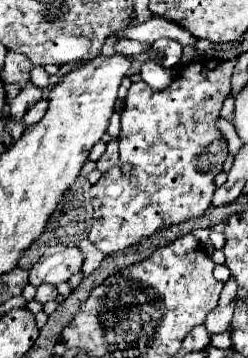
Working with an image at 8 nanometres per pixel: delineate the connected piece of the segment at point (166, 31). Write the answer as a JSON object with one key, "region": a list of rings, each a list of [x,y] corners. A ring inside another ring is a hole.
{"region":[[[152,17],[150,21],[142,23],[142,25],[130,25],[124,31],[120,31],[118,37],[122,37],[122,39],[134,39],[134,41],[140,41],[144,45],[152,45],[154,41],[158,41],[162,37],[172,37],[172,39],[176,37],[176,39],[180,39],[180,43],[196,47],[196,37],[192,37],[180,25],[176,25],[172,21],[166,21],[162,17]]]}

